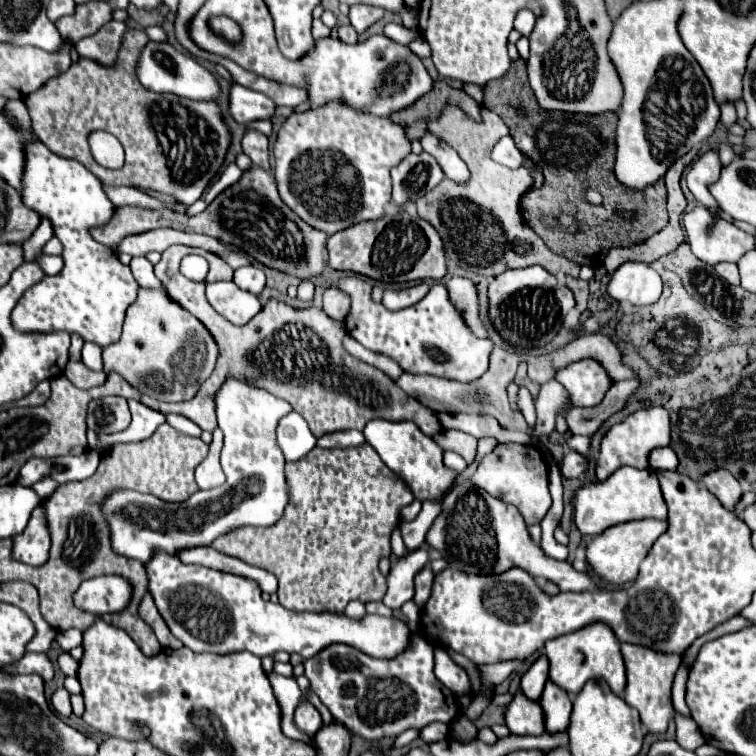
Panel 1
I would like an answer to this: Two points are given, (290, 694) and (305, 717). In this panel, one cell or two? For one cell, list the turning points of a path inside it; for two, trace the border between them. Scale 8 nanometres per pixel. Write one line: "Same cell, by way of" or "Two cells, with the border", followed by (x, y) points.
Two cells, with the border (303, 699), (301, 699), (296, 708), (294, 722), (296, 726), (300, 727), (300, 730), (315, 735)

